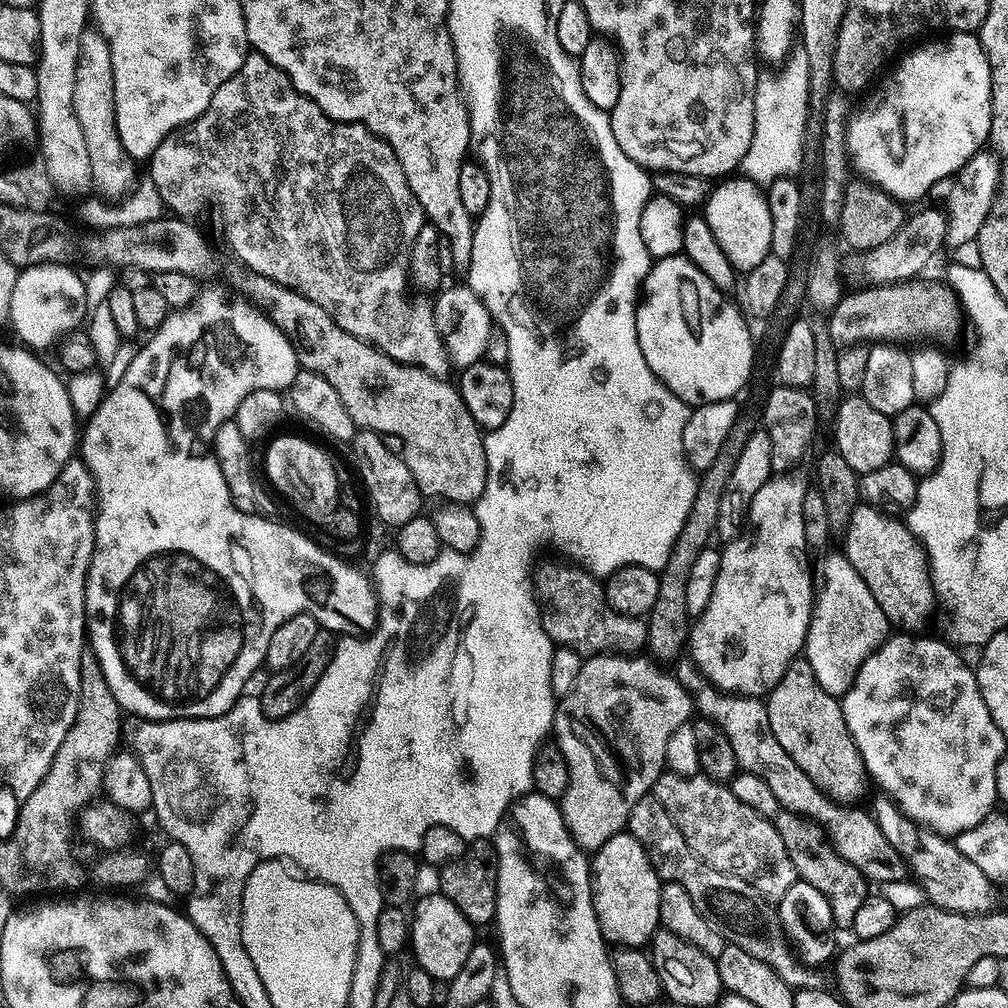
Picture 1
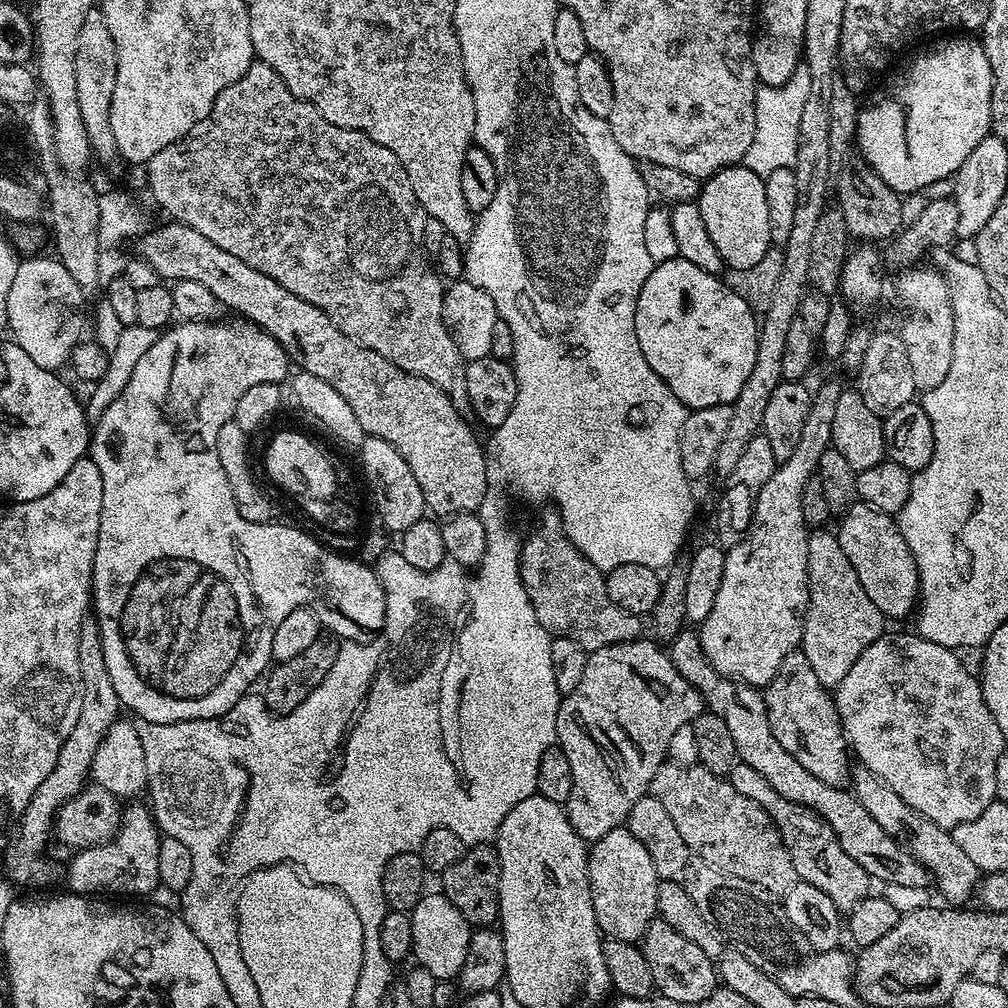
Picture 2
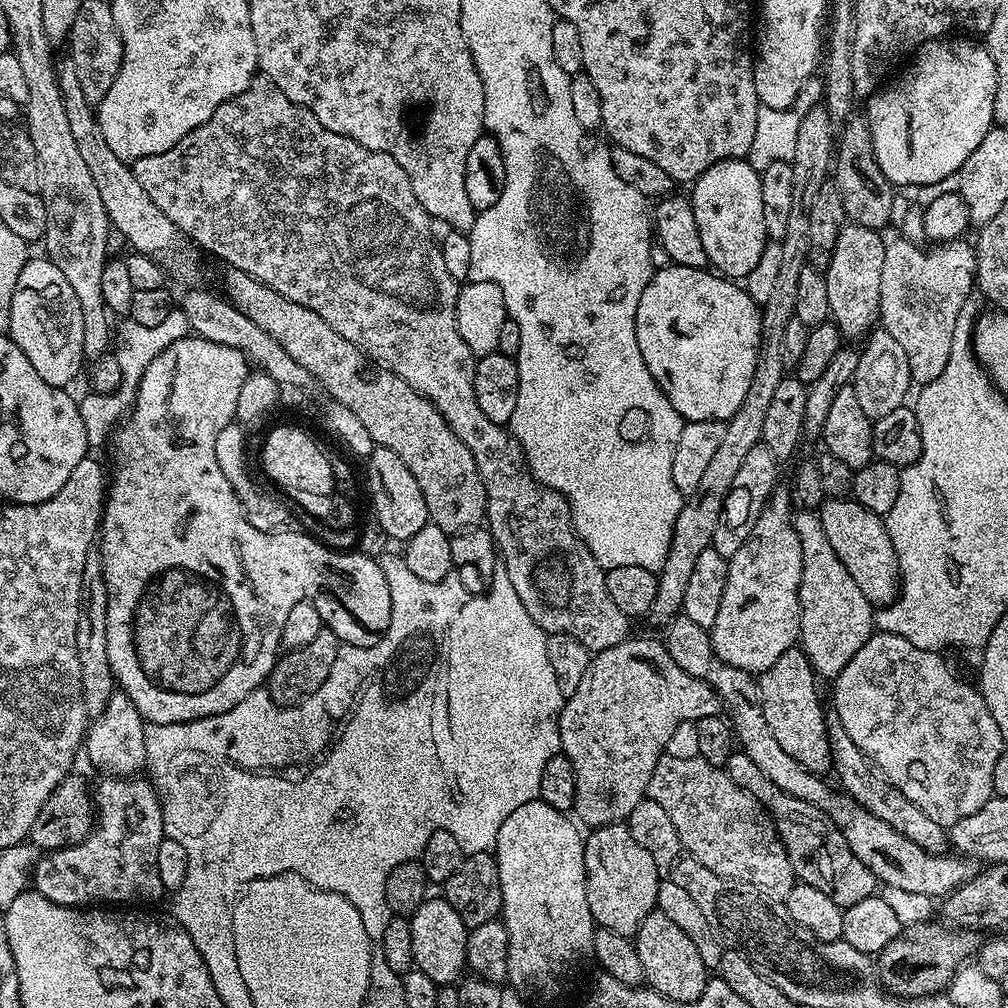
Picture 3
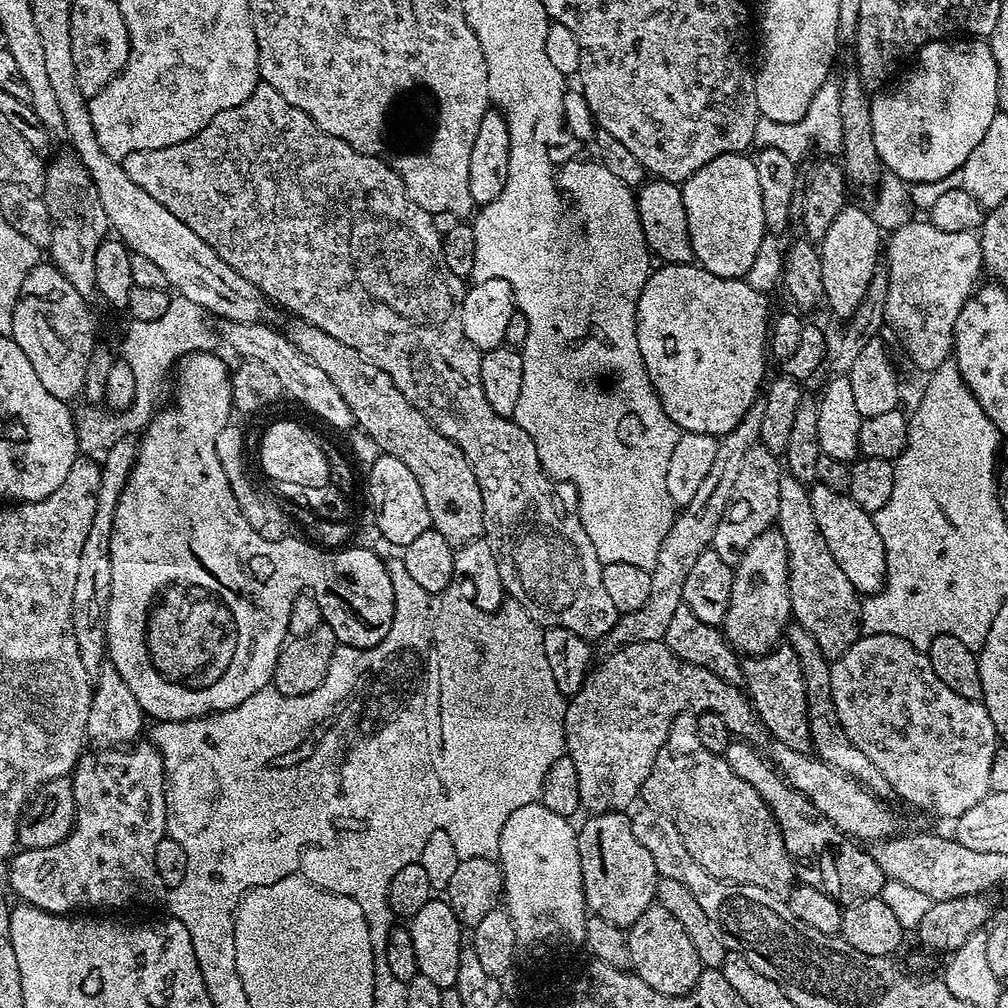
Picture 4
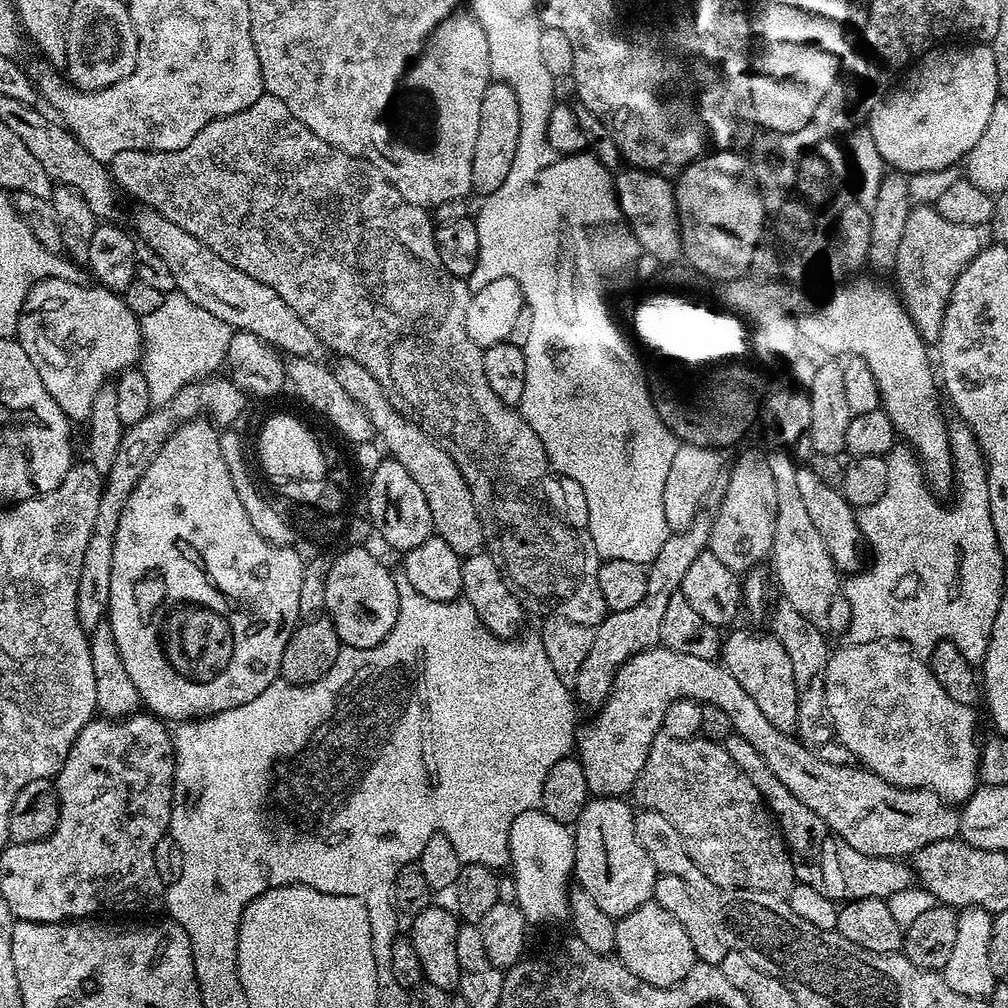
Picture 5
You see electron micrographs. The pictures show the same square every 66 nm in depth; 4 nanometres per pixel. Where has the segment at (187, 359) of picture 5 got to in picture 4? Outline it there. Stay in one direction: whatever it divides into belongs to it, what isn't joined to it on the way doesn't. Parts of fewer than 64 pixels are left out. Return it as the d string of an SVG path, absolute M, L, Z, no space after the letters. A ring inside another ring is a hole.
M176 294L172 296L170 306L166 306L166 314L162 314L162 318L154 318L154 322L132 320L129 323L129 328L124 332L122 358L134 374L136 393L133 402L123 412L105 410L92 402L84 402L80 409L75 409L76 446L81 457L103 457L110 446L114 446L114 442L122 442L122 438L143 433L145 425L152 420L161 403L159 400L160 391L164 388L164 371L168 367L169 371L191 352L206 352L213 347L214 328L208 325L207 319L209 317L203 308L190 302L190 298Z

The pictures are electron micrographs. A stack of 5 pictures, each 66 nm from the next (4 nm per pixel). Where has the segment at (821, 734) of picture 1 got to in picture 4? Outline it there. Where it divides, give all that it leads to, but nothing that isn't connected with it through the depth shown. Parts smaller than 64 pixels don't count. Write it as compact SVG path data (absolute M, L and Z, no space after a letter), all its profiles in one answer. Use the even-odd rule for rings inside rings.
M784 642L759 658L745 659L742 667L743 683L748 684L746 692L763 731L769 732L775 743L790 746L790 750L811 753L812 734L808 725L806 686L802 666L798 662L798 654L794 654L792 647Z

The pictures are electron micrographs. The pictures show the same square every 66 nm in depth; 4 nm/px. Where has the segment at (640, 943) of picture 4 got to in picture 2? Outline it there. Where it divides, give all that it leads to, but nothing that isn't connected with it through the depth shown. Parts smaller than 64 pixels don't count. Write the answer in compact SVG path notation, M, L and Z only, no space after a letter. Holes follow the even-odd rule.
M662 919L653 920L646 930L642 941L644 957L650 962L650 974L654 974L655 991L674 1002L694 1002L709 1000L718 987L717 965L706 954L702 954L699 946L694 946L687 938L682 938L678 930L666 926Z

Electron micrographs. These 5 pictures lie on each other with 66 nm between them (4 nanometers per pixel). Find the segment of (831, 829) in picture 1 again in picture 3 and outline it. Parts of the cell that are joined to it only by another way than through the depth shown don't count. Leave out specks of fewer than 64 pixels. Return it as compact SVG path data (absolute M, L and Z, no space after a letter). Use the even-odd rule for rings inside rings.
M683 614L676 617L667 625L668 633L662 636L664 649L694 678L698 678L716 691L722 701L723 711L732 725L735 743L739 751L746 753L750 762L774 782L786 794L794 794L794 798L802 798L802 802L810 802L818 806L838 826L842 838L854 850L854 858L862 862L862 866L869 868L876 875L881 885L899 886L901 890L911 890L914 894L926 894L933 898L943 898L956 888L960 888L967 880L973 880L978 871L977 861L971 856L959 854L937 854L926 851L918 842L912 842L894 826L886 826L882 818L874 818L874 814L867 812L858 801L843 790L831 788L824 781L823 775L806 770L774 739L774 733L766 722L766 714L762 714L760 701L760 685L757 677L746 670L738 670L722 658L718 658L712 645L711 631L698 622L690 622Z

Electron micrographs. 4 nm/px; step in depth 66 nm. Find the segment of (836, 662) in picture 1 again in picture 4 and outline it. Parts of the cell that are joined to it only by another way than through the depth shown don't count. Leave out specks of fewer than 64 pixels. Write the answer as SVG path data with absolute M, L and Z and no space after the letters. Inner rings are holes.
M787 474L780 477L775 527L780 529L782 538L786 538L788 585L795 623L808 630L810 638L818 642L822 654L834 661L846 654L846 650L850 650L852 643L862 635L862 600L850 578L846 578L838 562L834 562L834 554L830 554L830 546L826 546L822 530L818 530L818 522L814 522L808 488Z

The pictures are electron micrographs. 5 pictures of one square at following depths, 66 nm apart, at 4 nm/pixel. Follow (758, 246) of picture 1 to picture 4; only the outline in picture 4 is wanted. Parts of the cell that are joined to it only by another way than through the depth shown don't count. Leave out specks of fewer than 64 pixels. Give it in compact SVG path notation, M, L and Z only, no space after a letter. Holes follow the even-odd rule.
M739 152L722 154L706 162L706 166L702 166L702 170L695 172L689 180L683 181L682 191L695 263L710 274L722 278L739 280L747 277L754 257L758 254L758 246L762 246L762 238L766 234L762 218L762 190L758 187L755 159L751 155Z

